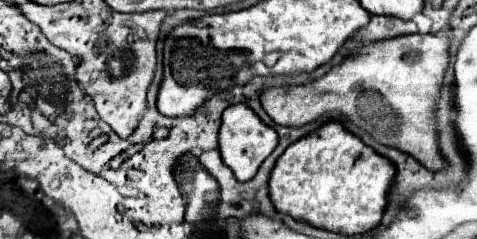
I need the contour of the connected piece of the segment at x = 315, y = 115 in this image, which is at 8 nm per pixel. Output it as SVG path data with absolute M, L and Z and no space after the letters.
M407 34L387 42L371 44L359 54L347 58L341 66L327 72L323 78L309 82L305 86L285 86L285 88L269 88L263 92L263 108L273 118L275 124L301 128L309 122L319 120L329 112L339 112L347 116L355 126L365 130L379 144L397 148L401 152L411 154L417 162L433 172L441 172L449 168L449 162L441 154L439 148L439 130L437 130L437 102L443 88L443 76L449 68L449 36L437 34Z

